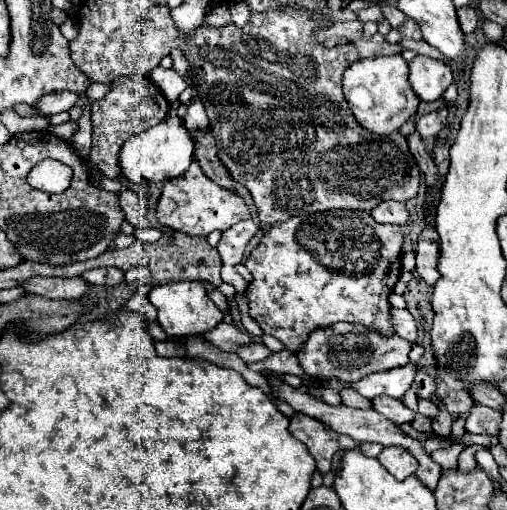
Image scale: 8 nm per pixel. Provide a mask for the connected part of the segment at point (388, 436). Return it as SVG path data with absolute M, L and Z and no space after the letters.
M279 376L279 378L271 378L269 384L271 384L271 388L273 388L273 396L275 396L275 398L285 400L285 402L291 404L293 410L297 410L297 412L307 412L309 416L319 418L319 420L325 422L329 428L333 428L333 430L339 432L339 434L347 434L347 436L353 438L355 442L379 442L379 444L383 444L383 446L399 446L399 448L409 450L409 452L417 458L417 462L419 462L419 468L415 470L415 476L423 482L423 486L427 486L429 490L435 490L435 486L437 486L437 482L439 482L439 470L441 470L441 466L439 466L437 462L433 462L433 458L425 452L425 448L423 448L417 440L413 440L411 436L407 436L397 424L387 422L387 418L383 418L381 414L375 414L375 410L371 410L371 408L369 408L369 410L355 410L355 408L349 408L349 406L343 406L343 404L339 404L339 406L329 406L329 404L313 398L313 396L307 392L305 386L301 386L301 388L291 388L291 386L287 386L281 376Z

